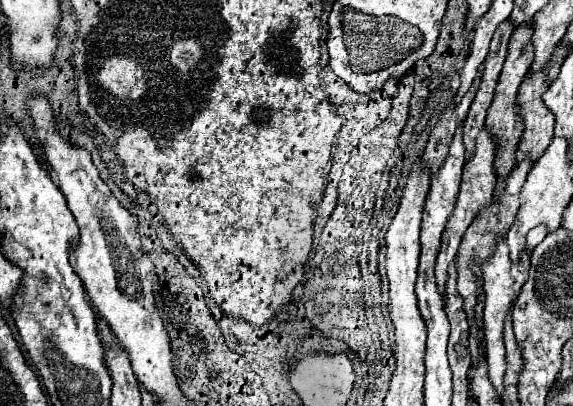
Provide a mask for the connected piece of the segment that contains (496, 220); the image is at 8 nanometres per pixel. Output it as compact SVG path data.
M523 159L521 163L517 163L511 173L507 175L507 185L505 185L505 193L503 197L499 197L497 201L493 201L487 209L483 209L483 213L479 213L479 217L475 217L475 221L469 225L467 233L463 235L463 241L459 245L459 253L457 253L457 269L459 269L459 279L457 279L457 289L459 289L459 295L463 297L463 303L465 303L465 313L469 315L469 325L471 325L471 341L469 341L469 349L471 349L471 357L477 361L479 355L481 355L481 349L479 349L479 339L477 339L477 321L473 317L473 307L477 303L477 283L475 283L475 277L473 273L469 271L469 265L471 261L475 261L477 265L483 265L483 261L487 261L487 257L493 253L493 247L497 245L497 239L499 237L505 237L507 229L511 227L511 221L515 219L515 213L519 209L519 191L523 187L523 181L527 177L527 173L531 171L533 167L533 161L531 159Z

